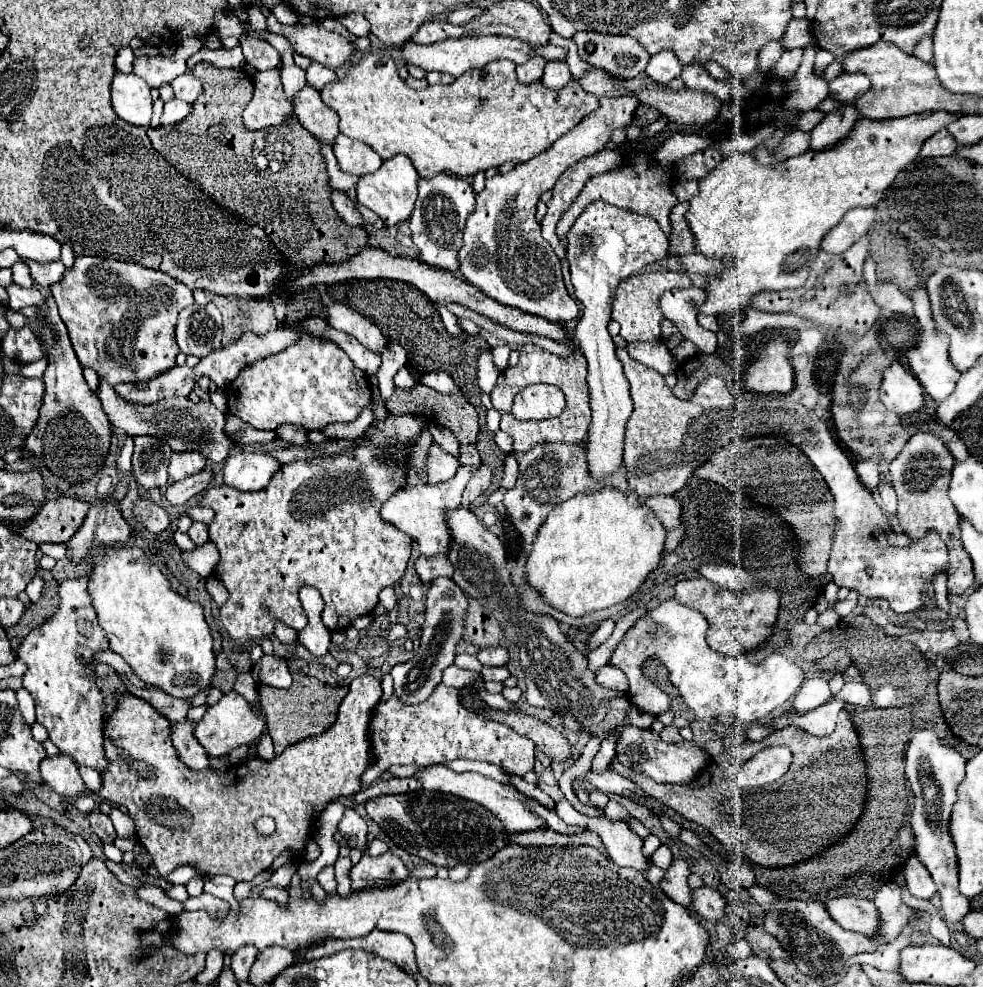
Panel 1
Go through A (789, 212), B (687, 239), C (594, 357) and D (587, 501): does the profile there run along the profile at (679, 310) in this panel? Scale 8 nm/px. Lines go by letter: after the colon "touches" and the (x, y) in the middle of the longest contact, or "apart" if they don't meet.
A: touches (703, 302)
B: apart
C: apart
D: apart

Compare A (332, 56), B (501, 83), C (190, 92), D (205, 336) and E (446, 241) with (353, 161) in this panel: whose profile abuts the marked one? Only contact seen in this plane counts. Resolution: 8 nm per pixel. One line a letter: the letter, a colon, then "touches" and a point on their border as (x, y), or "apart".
A: apart
B: touches (363, 142)
C: apart
D: apart
E: apart

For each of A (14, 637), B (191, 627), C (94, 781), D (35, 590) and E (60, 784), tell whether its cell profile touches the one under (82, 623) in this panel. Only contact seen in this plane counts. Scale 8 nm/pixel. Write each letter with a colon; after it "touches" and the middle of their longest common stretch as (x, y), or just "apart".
A: touches (45, 620)
B: touches (95, 611)
C: touches (92, 767)
D: apart
E: touches (70, 757)

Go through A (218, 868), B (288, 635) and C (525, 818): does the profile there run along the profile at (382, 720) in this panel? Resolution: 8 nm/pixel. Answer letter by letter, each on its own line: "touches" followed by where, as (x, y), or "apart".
A: touches (369, 724)
B: apart
C: touches (432, 764)

